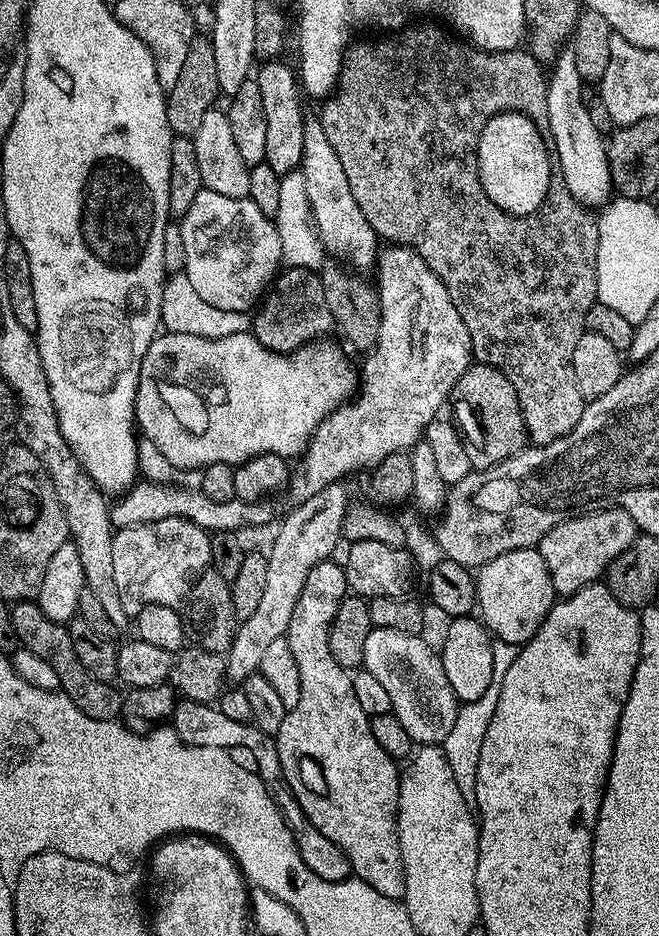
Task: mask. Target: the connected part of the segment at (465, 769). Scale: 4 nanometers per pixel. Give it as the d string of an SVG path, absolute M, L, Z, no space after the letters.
M496 640L492 646L494 654L494 670L490 686L486 686L486 694L474 702L464 704L454 718L454 730L446 734L444 743L444 757L450 762L450 771L454 773L454 782L458 782L458 790L462 790L462 799L466 806L475 809L476 806L476 779L478 778L478 757L482 754L482 738L486 738L486 730L490 726L490 718L494 718L494 710L498 706L498 694L502 678L506 678L506 670L514 663L518 648L515 644L507 644Z

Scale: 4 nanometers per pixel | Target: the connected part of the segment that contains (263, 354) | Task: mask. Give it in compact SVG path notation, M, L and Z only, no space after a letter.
M161 331L150 342L146 358L142 358L135 427L147 443L158 446L161 457L172 468L203 470L211 464L235 466L263 452L299 457L308 447L312 431L353 395L358 384L357 373L354 368L352 372L348 361L349 353L339 343L330 341L324 338L291 354L281 354L264 348L251 331L213 340L198 334Z

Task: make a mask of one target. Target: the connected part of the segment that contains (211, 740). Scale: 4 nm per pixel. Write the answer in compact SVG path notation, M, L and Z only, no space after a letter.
M181 699L175 705L170 717L170 726L190 746L214 746L215 748L233 748L234 746L247 746L254 754L258 762L256 775L259 776L263 784L268 787L268 793L274 798L276 805L280 807L280 812L284 815L284 821L288 823L289 830L294 834L298 854L302 854L302 862L318 874L318 878L326 878L326 882L342 882L353 875L350 862L346 854L322 830L318 830L306 818L300 803L294 798L294 794L288 788L288 783L282 770L282 762L278 758L275 739L269 733L257 728L255 724L246 722L233 722L222 714L219 706L213 706L211 703L200 703L187 699Z

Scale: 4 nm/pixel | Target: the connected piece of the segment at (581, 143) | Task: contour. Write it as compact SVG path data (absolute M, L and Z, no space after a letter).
M570 50L561 51L555 60L551 61L550 71L547 73L548 93L546 94L546 106L548 107L548 127L547 131L552 132L552 140L550 136L550 144L554 149L555 159L558 162L558 172L562 177L562 183L566 190L570 190L570 194L580 204L589 210L599 209L608 203L613 195L612 186L612 166L608 162L608 145L605 137L594 126L594 122L590 122L590 114L588 113L588 105L585 100L586 88L585 81L580 79L578 74L578 66L574 63L574 54Z

